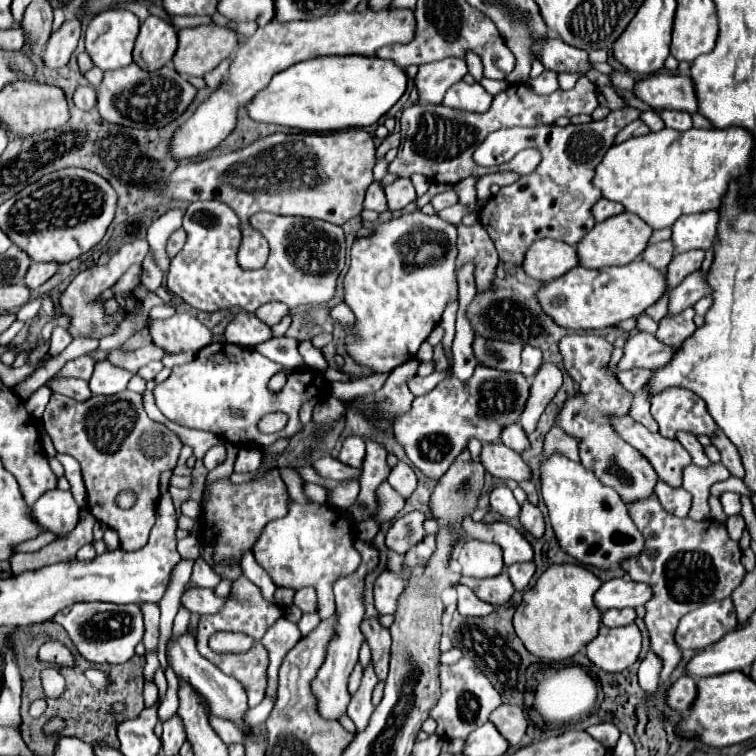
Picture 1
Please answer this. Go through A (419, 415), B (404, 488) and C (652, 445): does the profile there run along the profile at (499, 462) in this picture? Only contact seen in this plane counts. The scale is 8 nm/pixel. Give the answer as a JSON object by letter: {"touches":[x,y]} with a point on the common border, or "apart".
{"A":{"touches":[492,442]},"B":"apart","C":"apart"}

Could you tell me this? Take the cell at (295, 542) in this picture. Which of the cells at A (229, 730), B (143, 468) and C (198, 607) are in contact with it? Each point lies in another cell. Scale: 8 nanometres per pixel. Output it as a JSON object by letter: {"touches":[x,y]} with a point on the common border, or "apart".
{"A":"apart","B":"apart","C":"apart"}

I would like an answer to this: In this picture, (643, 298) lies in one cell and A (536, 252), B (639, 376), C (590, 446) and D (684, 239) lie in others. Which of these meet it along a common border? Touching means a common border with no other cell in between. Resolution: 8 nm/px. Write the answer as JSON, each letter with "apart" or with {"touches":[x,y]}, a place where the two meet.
{"A":{"touches":[562,274]},"B":"apart","C":{"touches":[583,332]},"D":"apart"}

